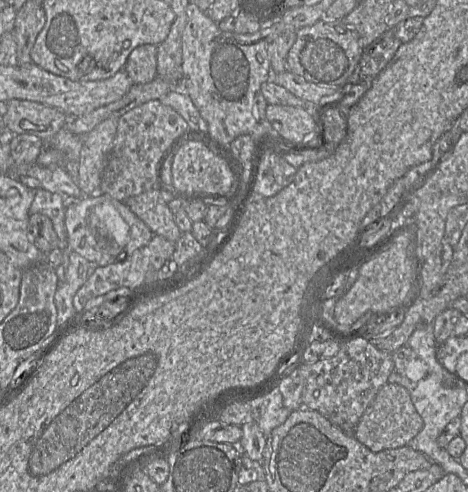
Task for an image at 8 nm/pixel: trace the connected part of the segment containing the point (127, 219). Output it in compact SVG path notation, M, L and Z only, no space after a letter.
M101 193L67 201L64 222L69 247L96 267L124 260L137 249L147 245L154 235L125 202Z

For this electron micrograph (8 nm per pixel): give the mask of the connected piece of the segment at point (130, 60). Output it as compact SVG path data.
M138 46L128 56L124 70L134 84L149 83L157 76L157 46Z

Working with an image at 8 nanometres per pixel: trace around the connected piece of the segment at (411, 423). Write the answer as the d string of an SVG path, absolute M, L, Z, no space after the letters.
M386 383L362 415L354 430L354 437L370 451L380 452L409 445L423 425L409 391L399 384Z

